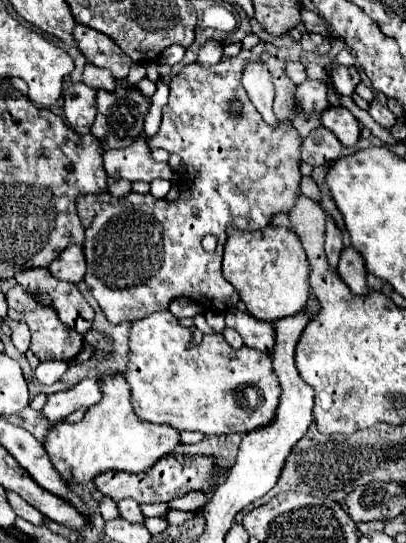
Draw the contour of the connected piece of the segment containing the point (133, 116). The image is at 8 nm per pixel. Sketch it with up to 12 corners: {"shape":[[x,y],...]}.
{"shape":[[125,80],[97,90],[91,132],[103,148],[125,148],[143,134],[151,98]]}

